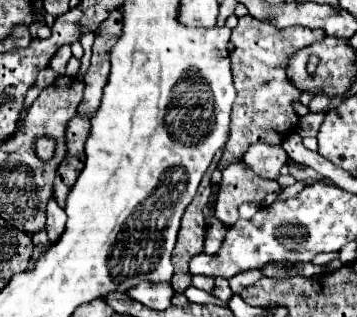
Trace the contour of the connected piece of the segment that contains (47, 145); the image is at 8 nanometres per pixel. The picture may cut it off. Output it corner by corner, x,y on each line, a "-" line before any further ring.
39,137
35,141
35,155
41,159
41,161
49,161
53,159
55,155
55,139
53,137

